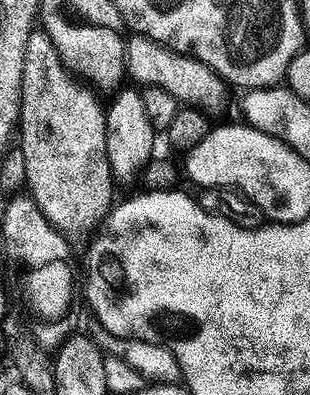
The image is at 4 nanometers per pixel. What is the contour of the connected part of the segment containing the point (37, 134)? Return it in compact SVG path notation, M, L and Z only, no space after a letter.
M33 31L30 39L26 39L26 59L22 63L18 148L24 160L23 184L28 185L27 192L38 203L52 226L69 239L80 237L83 233L91 234L100 221L108 216L108 210L114 204L114 178L106 155L106 109L95 95L65 65L50 38L43 31Z

